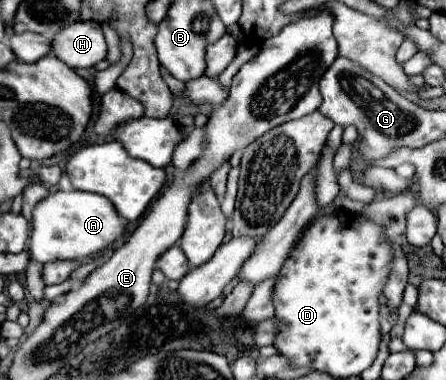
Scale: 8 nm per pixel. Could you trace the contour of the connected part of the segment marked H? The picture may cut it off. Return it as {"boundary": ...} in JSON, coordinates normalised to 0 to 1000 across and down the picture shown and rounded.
{"boundary":[[[168,55],[150,66],[150,76],[137,76],[123,92],[114,134],[128,155],[159,171],[164,182],[209,176],[240,145],[226,66],[213,55]]]}

